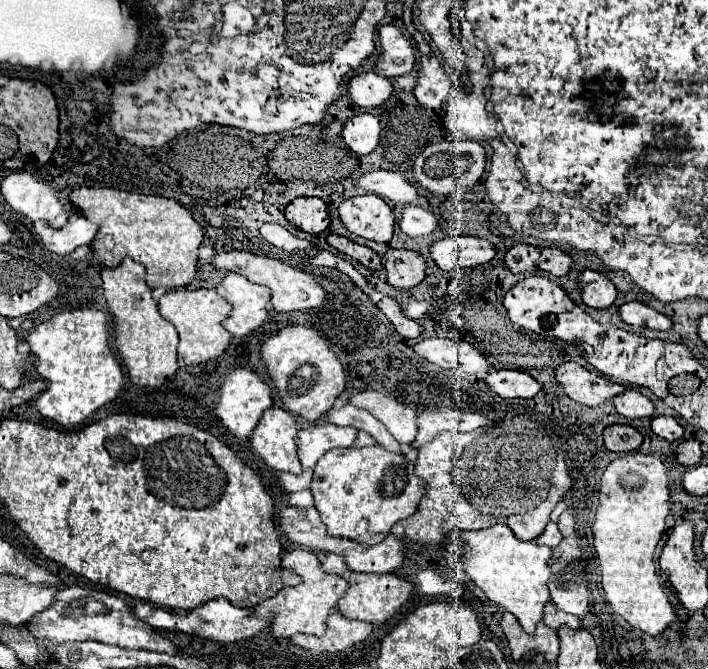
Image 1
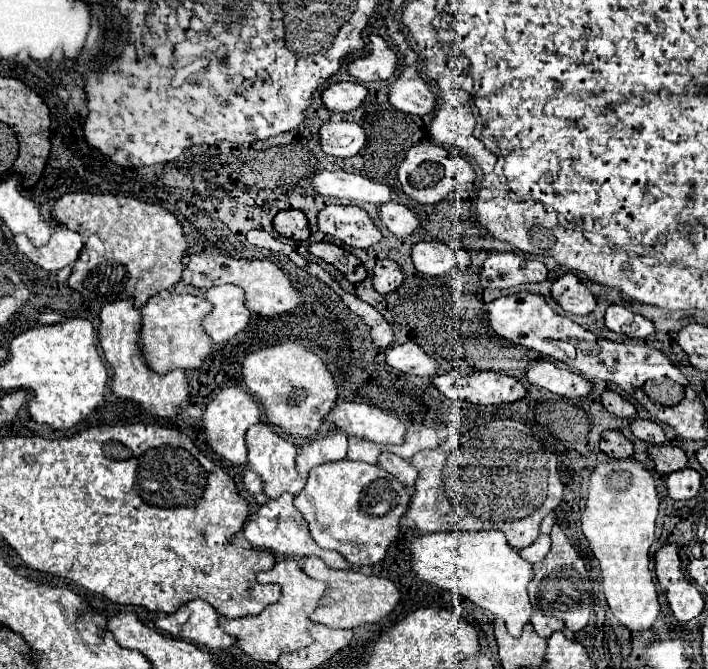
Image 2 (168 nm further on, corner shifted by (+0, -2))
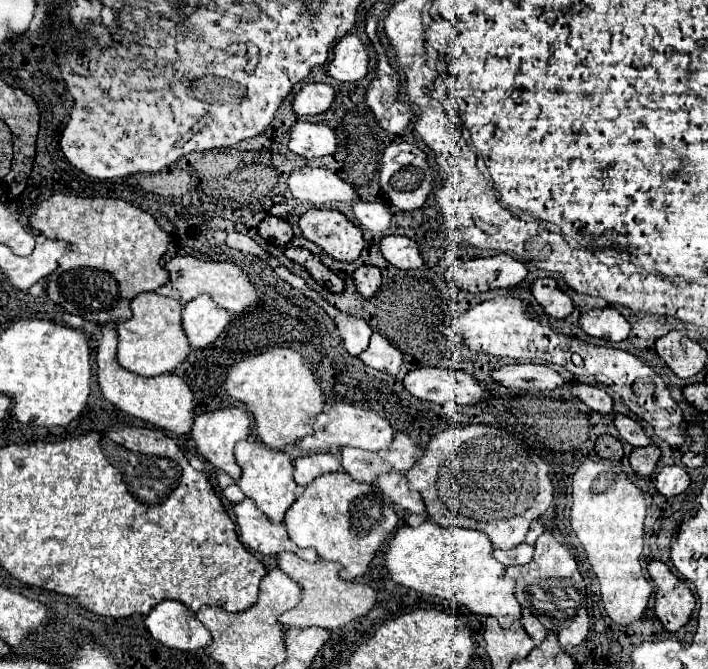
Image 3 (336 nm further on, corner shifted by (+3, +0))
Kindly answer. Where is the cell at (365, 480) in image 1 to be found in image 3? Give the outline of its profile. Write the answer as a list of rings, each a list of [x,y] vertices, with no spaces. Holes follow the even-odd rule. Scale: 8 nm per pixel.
[[[327,473],[305,487],[303,495],[287,509],[283,523],[295,545],[311,547],[321,559],[341,563],[339,577],[353,581],[367,571],[377,549],[391,537],[397,515],[377,485],[357,483],[347,473]]]

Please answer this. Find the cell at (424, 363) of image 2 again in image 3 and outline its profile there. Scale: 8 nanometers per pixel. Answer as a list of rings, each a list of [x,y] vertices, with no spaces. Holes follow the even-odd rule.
[[[373,333],[373,337],[369,339],[369,347],[357,355],[357,359],[361,359],[367,367],[373,367],[377,371],[389,373],[396,376],[403,365],[403,355],[401,351],[397,351],[393,345],[389,345],[389,341],[385,337],[381,337],[379,333]]]

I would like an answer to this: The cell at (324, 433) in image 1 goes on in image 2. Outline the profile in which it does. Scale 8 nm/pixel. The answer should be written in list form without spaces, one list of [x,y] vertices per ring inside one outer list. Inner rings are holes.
[[[342,431],[314,439],[300,447],[296,467],[298,471],[310,471],[320,463],[340,461],[346,457],[346,449],[348,449],[348,435],[344,435]]]

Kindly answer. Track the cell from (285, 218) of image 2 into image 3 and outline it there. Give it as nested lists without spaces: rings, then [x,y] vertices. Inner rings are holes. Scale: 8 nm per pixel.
[[[273,215],[265,217],[263,223],[259,223],[257,233],[259,233],[263,239],[267,239],[269,243],[277,245],[277,247],[285,247],[285,245],[291,241],[291,237],[293,237],[291,225],[289,225],[285,219],[273,217]]]

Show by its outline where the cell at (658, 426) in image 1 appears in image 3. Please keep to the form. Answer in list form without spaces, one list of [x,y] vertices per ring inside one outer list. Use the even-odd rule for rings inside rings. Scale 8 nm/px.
[[[615,415],[615,427],[619,431],[619,435],[631,445],[631,447],[645,447],[649,445],[649,437],[645,435],[645,431],[641,429],[641,425],[625,415]]]

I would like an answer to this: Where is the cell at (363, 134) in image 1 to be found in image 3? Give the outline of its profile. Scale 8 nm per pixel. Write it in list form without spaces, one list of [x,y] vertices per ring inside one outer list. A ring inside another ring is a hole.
[[[297,121],[289,129],[287,149],[305,159],[331,155],[335,153],[335,147],[337,147],[337,137],[327,125]]]

